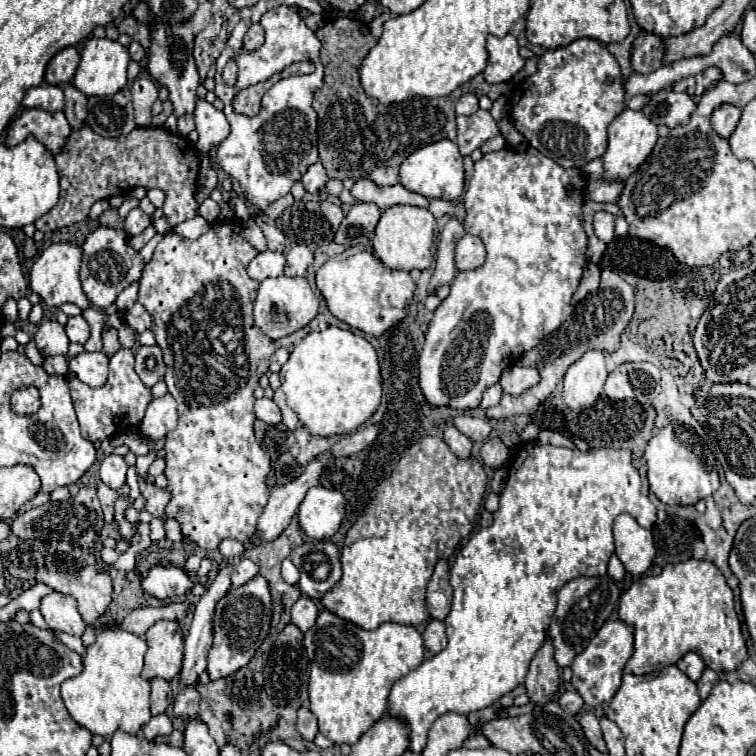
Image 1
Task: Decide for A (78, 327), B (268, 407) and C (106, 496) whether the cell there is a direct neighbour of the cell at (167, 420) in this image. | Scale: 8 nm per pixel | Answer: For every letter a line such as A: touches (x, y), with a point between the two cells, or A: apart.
A: apart
B: apart
C: apart

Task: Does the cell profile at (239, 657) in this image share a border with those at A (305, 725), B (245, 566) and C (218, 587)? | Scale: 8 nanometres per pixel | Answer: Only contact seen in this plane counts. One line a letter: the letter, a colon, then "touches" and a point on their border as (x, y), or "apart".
A: apart
B: touches (246, 581)
C: touches (213, 628)

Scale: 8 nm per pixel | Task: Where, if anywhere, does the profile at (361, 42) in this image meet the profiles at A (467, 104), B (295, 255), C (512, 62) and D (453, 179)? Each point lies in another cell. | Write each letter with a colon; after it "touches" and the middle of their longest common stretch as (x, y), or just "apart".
A: touches (468, 92)
B: apart
C: touches (485, 79)
D: touches (426, 145)

